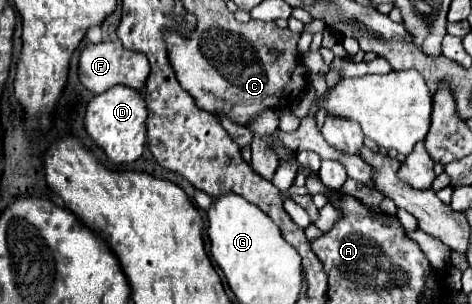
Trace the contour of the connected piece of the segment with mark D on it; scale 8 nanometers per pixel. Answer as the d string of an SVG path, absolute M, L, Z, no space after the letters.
M116 85L106 93L96 95L88 103L84 127L86 133L92 137L92 141L104 151L106 159L114 165L122 165L122 163L132 163L142 155L146 143L146 117L148 109L144 105L144 97L130 87Z

